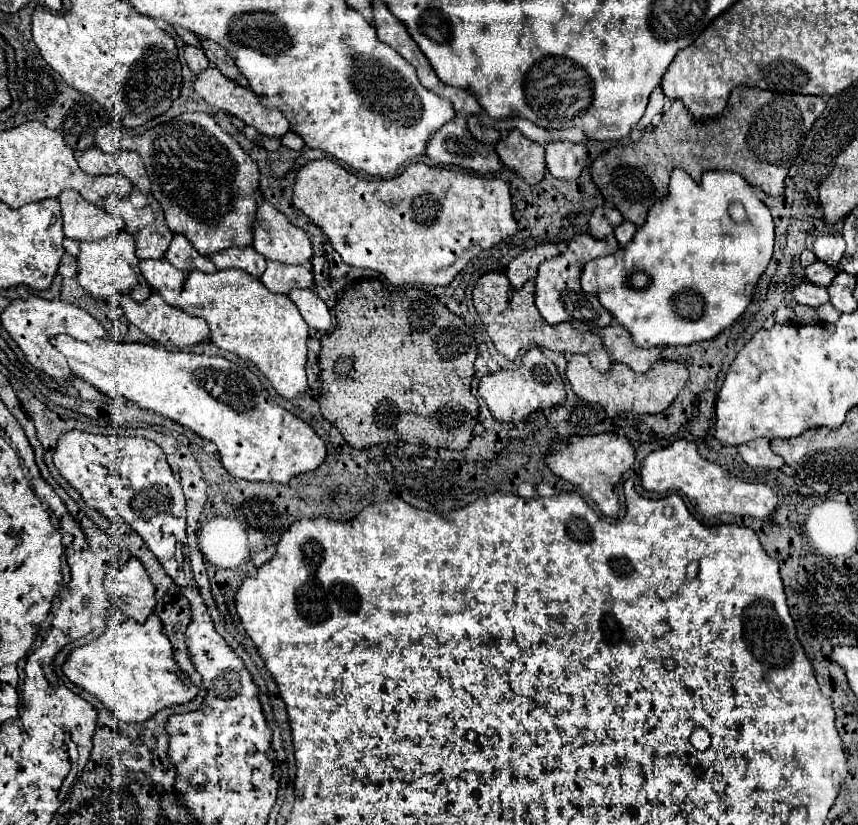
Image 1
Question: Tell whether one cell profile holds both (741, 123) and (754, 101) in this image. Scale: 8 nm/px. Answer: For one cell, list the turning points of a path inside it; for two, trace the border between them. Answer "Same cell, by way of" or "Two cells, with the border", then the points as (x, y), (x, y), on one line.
Same cell, by way of (746, 112)

